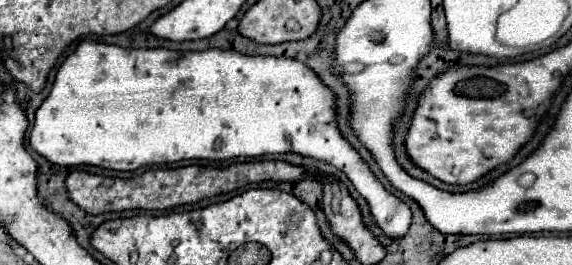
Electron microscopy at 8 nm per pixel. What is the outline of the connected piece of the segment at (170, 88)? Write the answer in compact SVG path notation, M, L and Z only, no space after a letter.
M83 40L77 44L77 48L63 60L63 64L57 70L55 84L51 88L51 94L45 98L45 102L39 106L35 112L35 124L29 134L29 144L35 152L39 152L43 158L47 158L53 164L59 166L99 166L99 168L109 168L109 170L121 170L121 172L133 172L141 166L151 166L151 164L171 164L171 162L181 162L181 160L231 160L231 158L257 158L265 154L281 154L281 152L295 152L305 158L321 160L327 162L341 172L347 174L355 190L361 194L361 198L367 200L373 222L381 228L381 232L393 240L401 240L411 224L411 210L405 202L389 194L383 184L371 174L363 158L353 150L353 146L341 136L337 122L335 122L335 96L325 84L317 78L317 74L307 68L303 62L291 60L291 58L275 58L275 56L243 56L235 50L203 50L203 52L187 52L187 54L177 54L173 50L165 48L121 48L113 44L99 44L93 40Z

